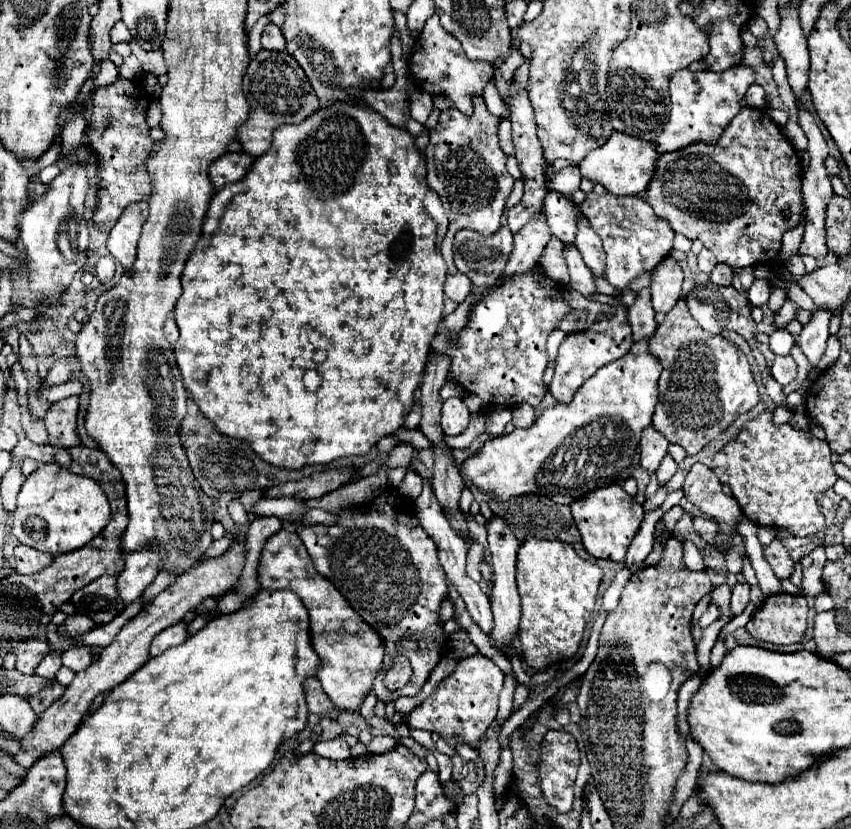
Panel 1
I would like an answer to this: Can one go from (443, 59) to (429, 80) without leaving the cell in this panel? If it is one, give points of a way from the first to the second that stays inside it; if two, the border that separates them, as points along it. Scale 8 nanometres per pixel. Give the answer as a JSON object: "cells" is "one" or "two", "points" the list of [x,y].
{"cells":"one","points":[[436,69]]}

